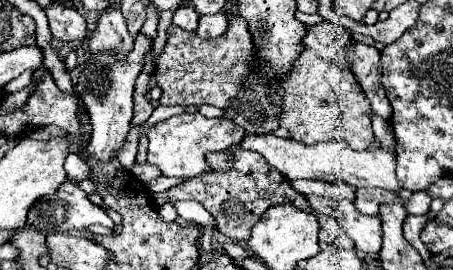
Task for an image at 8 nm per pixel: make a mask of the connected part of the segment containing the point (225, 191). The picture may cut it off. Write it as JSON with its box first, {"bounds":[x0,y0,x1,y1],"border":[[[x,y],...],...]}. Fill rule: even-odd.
{"bounds":[151,146,303,240],"border":[[[231,146],[229,152],[235,152],[235,162],[227,172],[205,172],[195,178],[189,178],[185,184],[175,186],[167,192],[151,193],[151,198],[155,198],[157,206],[163,206],[165,202],[173,200],[195,200],[205,210],[209,210],[215,218],[215,230],[221,232],[227,238],[233,240],[247,240],[253,224],[259,222],[259,218],[269,210],[271,206],[277,204],[291,204],[295,208],[303,210],[303,194],[295,192],[295,188],[289,184],[289,180],[271,168],[263,156],[251,150],[243,150],[239,146]]]}

